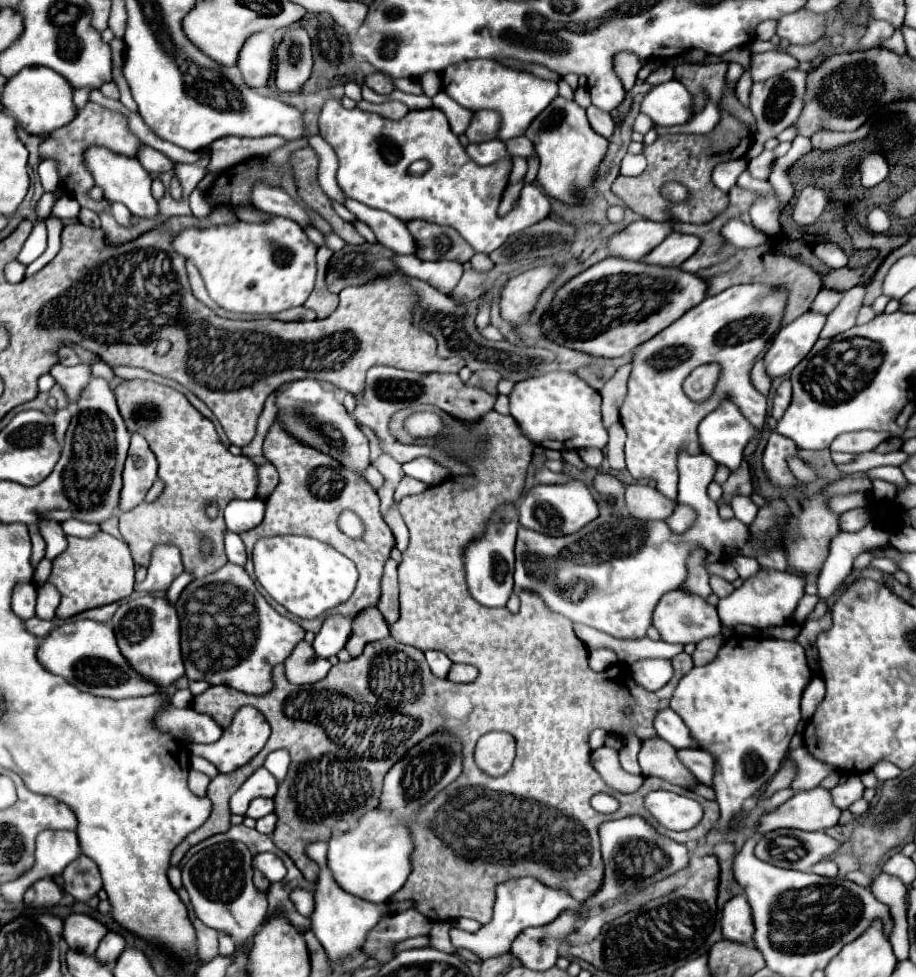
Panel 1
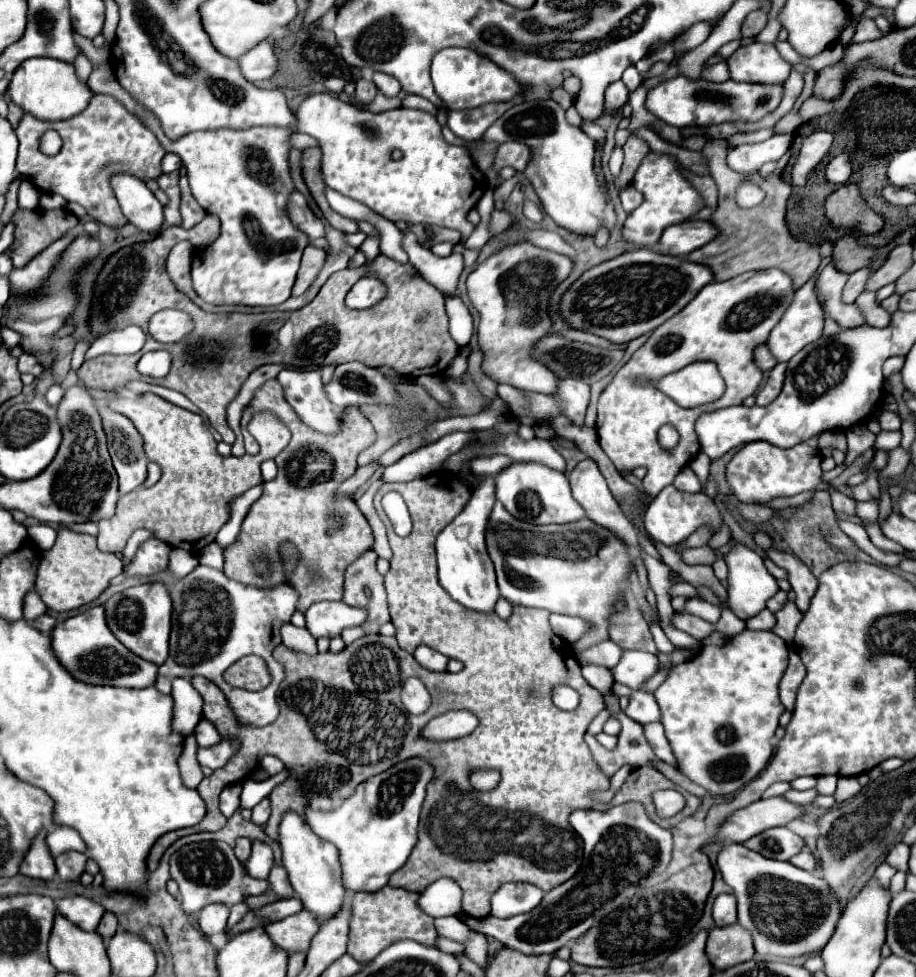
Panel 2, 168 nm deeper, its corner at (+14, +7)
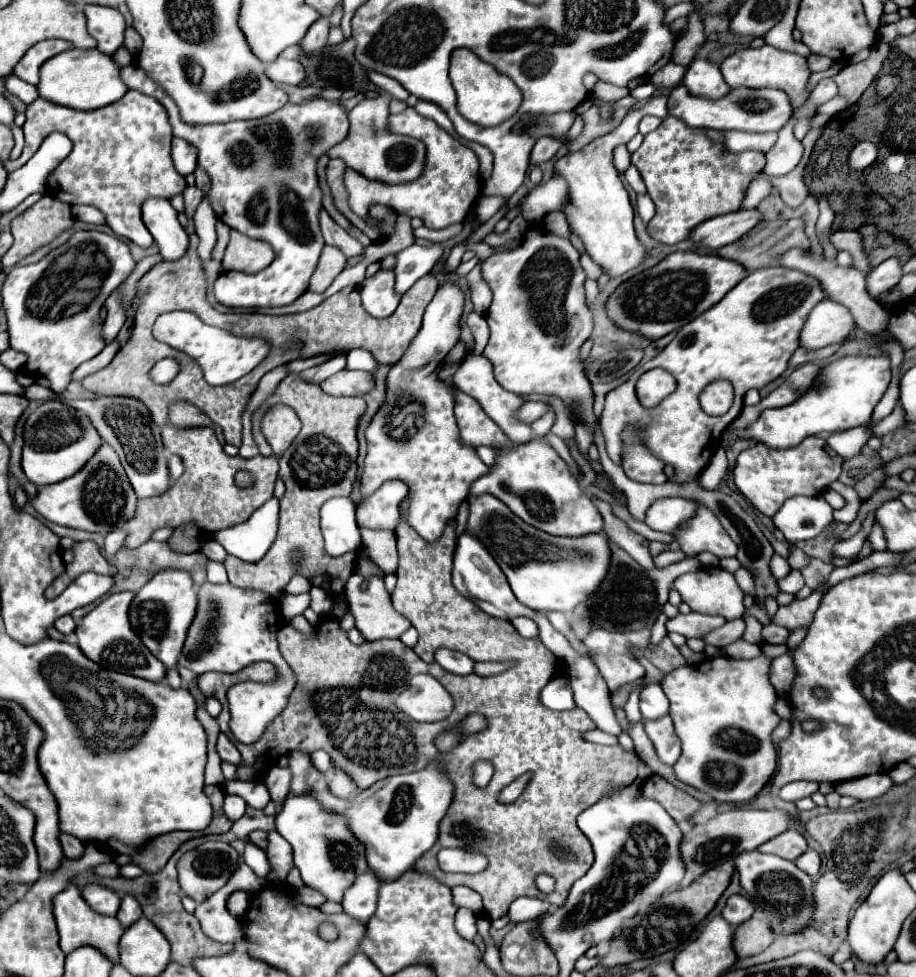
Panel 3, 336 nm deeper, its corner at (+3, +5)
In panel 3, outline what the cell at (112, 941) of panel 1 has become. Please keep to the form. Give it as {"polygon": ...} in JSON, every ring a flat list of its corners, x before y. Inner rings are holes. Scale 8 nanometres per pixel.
{"polygon":[[123,896,123,900,121,900,121,908,119,908,119,912,117,912,117,920,121,922,121,926,123,928,129,928,133,922,137,922,139,918,141,918,141,908,139,908,139,904,131,898,131,896]]}

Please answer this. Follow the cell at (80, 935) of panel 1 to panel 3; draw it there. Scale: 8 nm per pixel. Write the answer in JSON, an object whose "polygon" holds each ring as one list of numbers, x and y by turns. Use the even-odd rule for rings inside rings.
{"polygon":[[89,884,81,890,85,902,91,906,91,910,99,912,99,914,105,914,105,916,115,916,115,912,119,910,119,896,109,890,109,888,103,888,103,886,97,886,97,884]]}

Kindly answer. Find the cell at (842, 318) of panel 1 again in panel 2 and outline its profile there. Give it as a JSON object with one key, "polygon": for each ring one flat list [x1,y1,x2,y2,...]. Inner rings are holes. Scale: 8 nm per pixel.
{"polygon":[[862,268,862,270,856,270,856,272,850,274,850,278,848,278,846,286,844,286,844,292,842,292,842,300,846,304,852,304,864,292,864,286,866,286,870,274,872,274,870,268]]}

